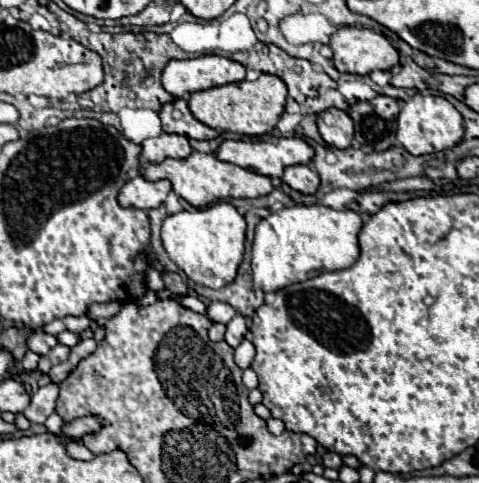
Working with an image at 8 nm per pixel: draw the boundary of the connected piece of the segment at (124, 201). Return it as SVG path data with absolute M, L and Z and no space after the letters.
M142 175L128 181L120 193L118 203L122 207L136 207L136 209L154 209L166 201L172 185L168 181L146 181Z

